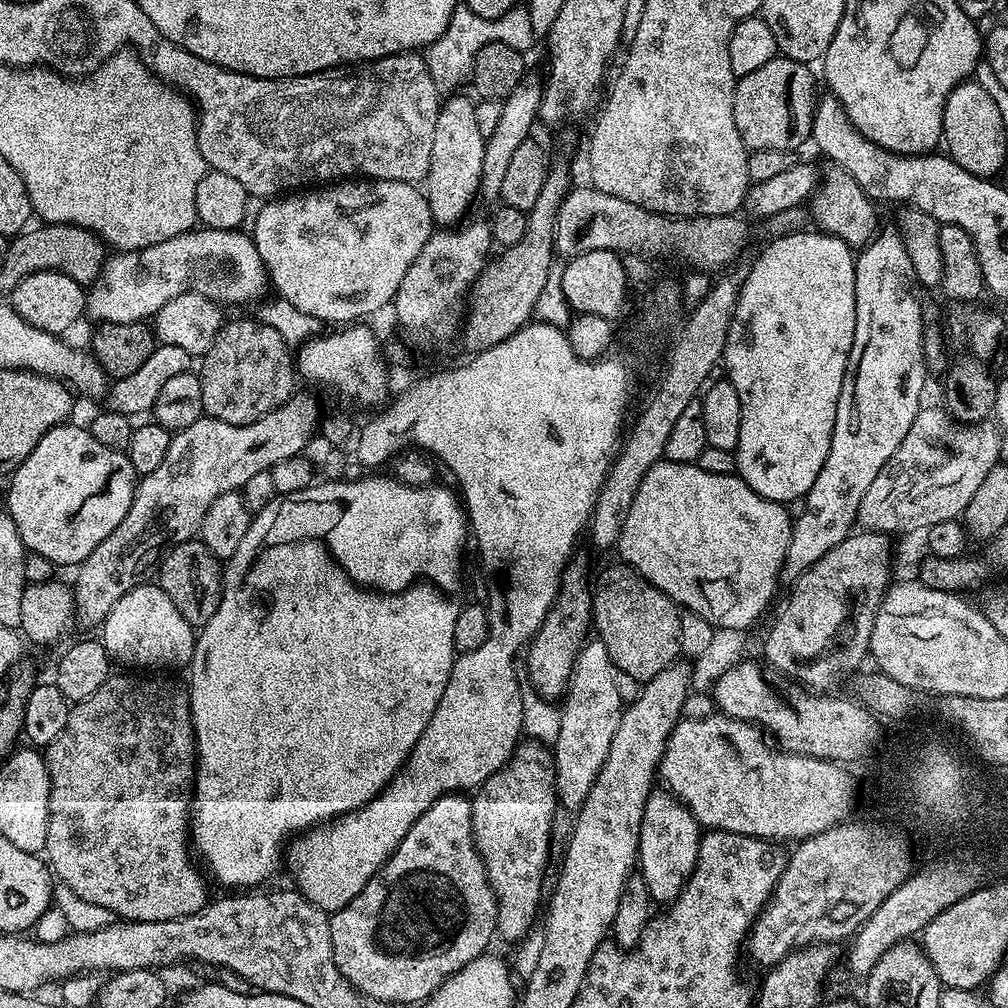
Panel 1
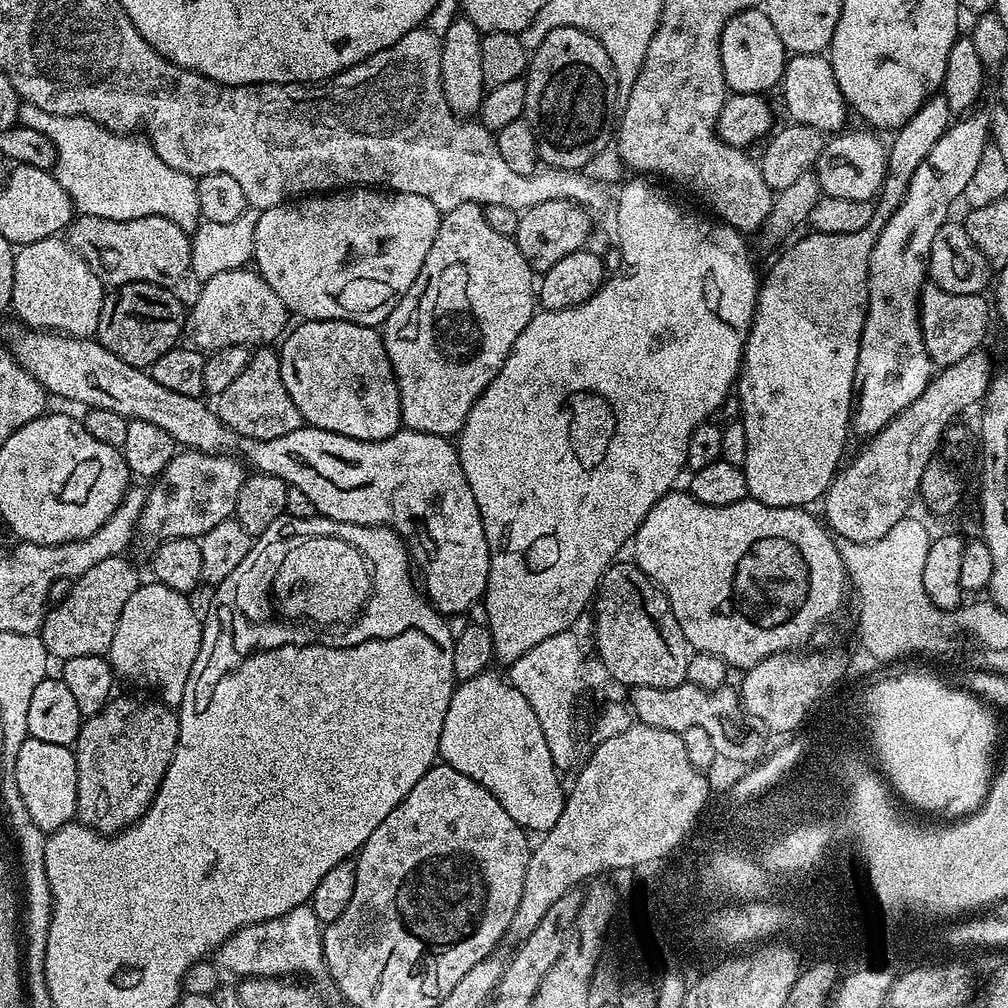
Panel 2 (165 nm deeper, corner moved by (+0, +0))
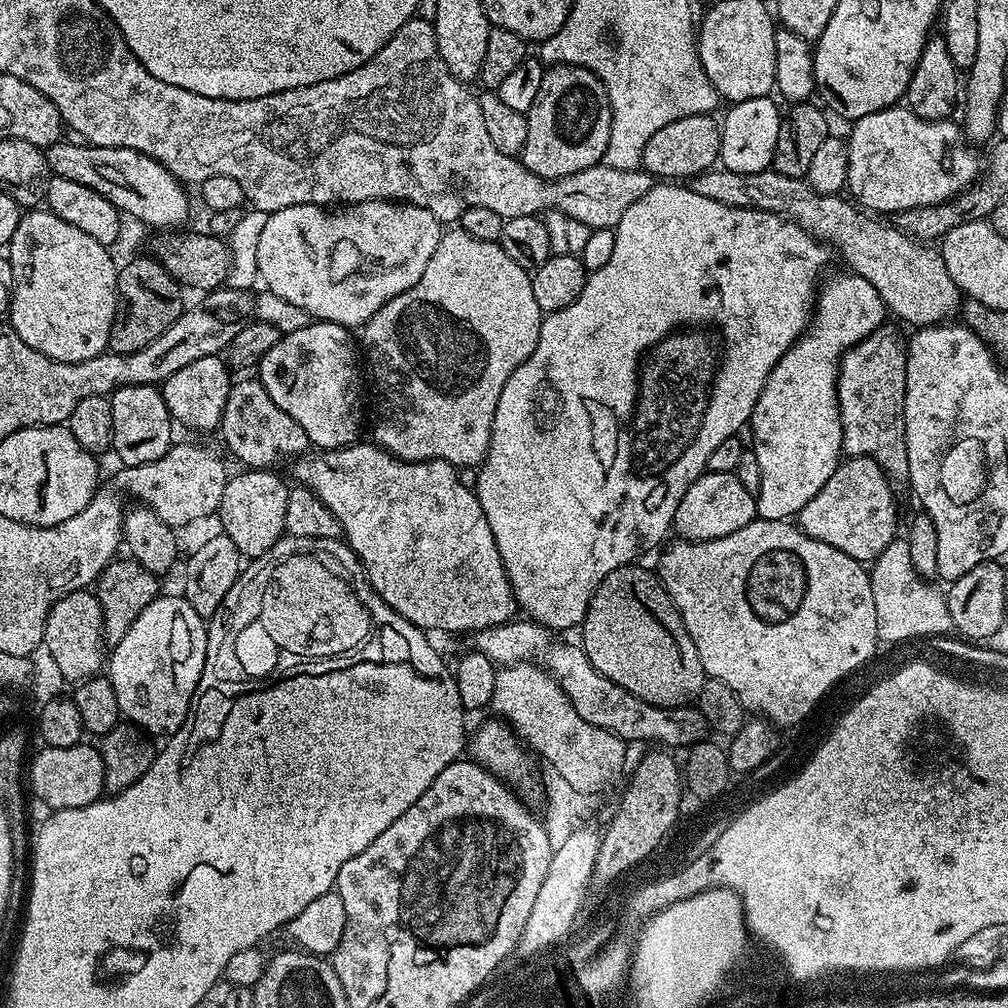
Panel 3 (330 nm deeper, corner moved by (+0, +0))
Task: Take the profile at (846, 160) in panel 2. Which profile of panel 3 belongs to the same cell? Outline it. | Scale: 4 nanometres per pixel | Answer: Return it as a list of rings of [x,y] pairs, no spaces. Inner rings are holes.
[[[907,106],[883,108],[874,114],[866,114],[851,125],[848,142],[848,183],[851,199],[861,209],[872,214],[889,212],[895,214],[915,208],[935,208],[960,195],[965,188],[976,183],[981,171],[982,160],[976,157],[977,149],[966,143],[966,137],[955,119],[923,120]]]

